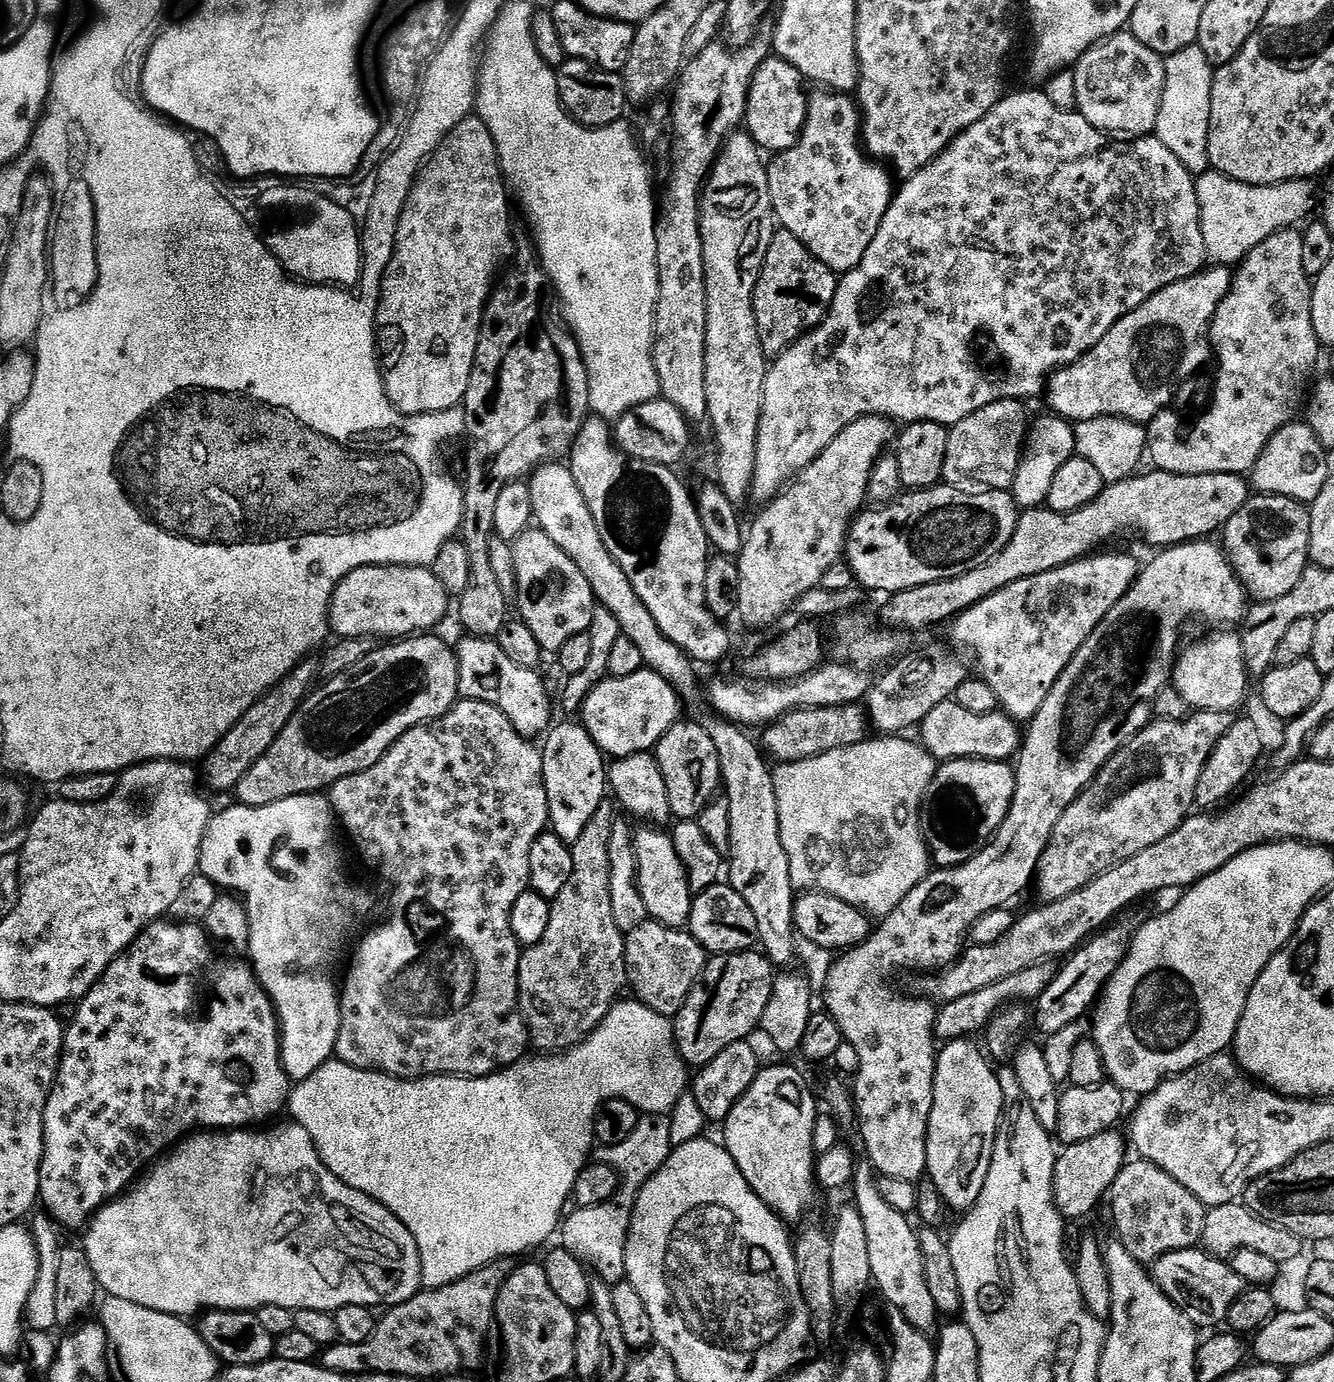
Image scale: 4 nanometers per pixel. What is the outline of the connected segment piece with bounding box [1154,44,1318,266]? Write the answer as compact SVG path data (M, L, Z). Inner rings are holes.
M1198 44L1186 47L1165 59L1166 86L1163 88L1162 106L1159 108L1155 136L1163 142L1179 161L1187 166L1187 170L1195 177L1196 193L1198 194L1198 210L1202 226L1202 242L1207 263L1212 266L1236 266L1246 259L1254 250L1254 246L1262 246L1266 238L1279 232L1287 232L1297 227L1299 220L1307 221L1312 211L1317 211L1318 196L1311 179L1286 181L1276 185L1247 185L1238 182L1226 174L1209 170L1209 122L1213 110L1214 66L1206 58L1206 54Z

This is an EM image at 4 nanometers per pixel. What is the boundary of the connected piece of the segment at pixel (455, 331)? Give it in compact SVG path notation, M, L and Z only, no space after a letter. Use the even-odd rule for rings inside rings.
M476 114L469 116L467 120L463 120L440 143L439 148L432 153L430 159L423 165L420 175L416 177L416 183L412 186L408 201L404 203L404 209L396 227L396 245L392 251L388 269L384 271L384 281L380 283L380 303L376 305L375 343L378 345L378 359L384 378L384 392L387 393L392 405L406 416L446 414L451 408L458 408L463 405L464 395L470 386L470 376L476 365L480 328L484 325L484 311L488 308L488 299L492 297L493 287L497 283L502 269L514 256L512 208L508 205L508 196L510 200L510 188L506 183L504 171L500 168L500 159L498 158L498 150L494 146L494 138L490 134L486 122L482 122L479 115Z

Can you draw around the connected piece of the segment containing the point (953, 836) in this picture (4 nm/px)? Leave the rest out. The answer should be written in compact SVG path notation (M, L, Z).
M950 760L941 763L939 767L937 767L936 777L932 779L930 786L926 790L924 805L920 807L920 829L924 832L924 841L928 844L931 863L935 865L936 868L957 868L960 864L964 864L970 858L977 856L978 853L988 845L988 841L992 839L992 835L1002 826L1002 822L1014 802L1015 793L1016 770L1011 763L1003 760Z

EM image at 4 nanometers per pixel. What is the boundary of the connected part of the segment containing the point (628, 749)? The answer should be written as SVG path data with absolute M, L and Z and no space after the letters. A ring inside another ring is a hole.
M641 670L625 676L608 676L590 690L582 709L582 723L605 757L633 756L655 749L662 734L681 719L680 704L682 697L657 672Z

